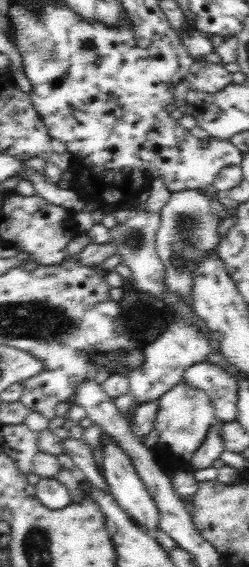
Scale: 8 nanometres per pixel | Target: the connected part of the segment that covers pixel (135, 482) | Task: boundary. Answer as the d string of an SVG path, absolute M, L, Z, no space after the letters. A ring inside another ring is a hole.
M103 433L101 437L101 445L103 453L105 454L104 465L104 478L106 479L106 489L115 498L115 501L119 504L119 507L125 511L125 513L136 521L138 525L142 525L146 531L154 531L155 527L160 527L159 508L149 493L147 486L143 483L143 480L139 477L137 470L132 464L129 455L125 454L113 437L109 437L108 433Z

